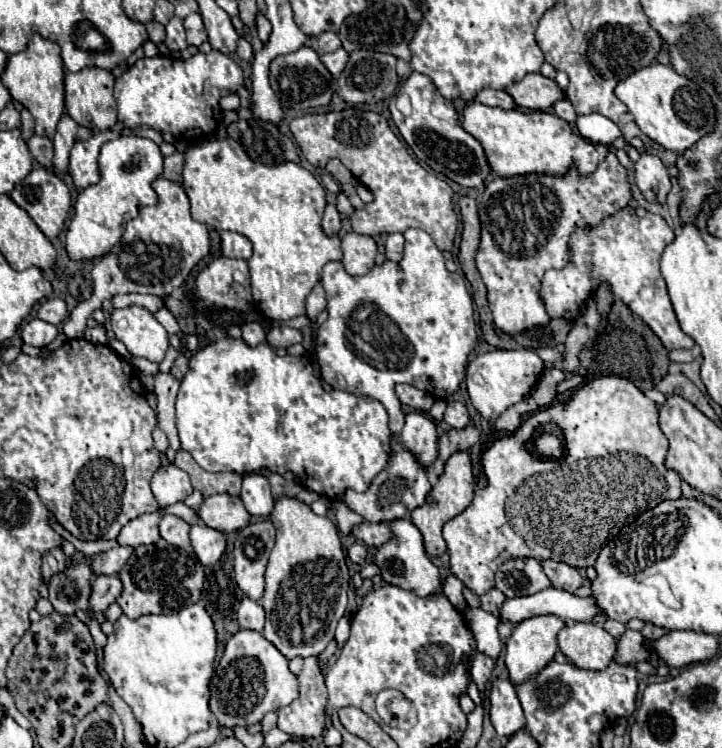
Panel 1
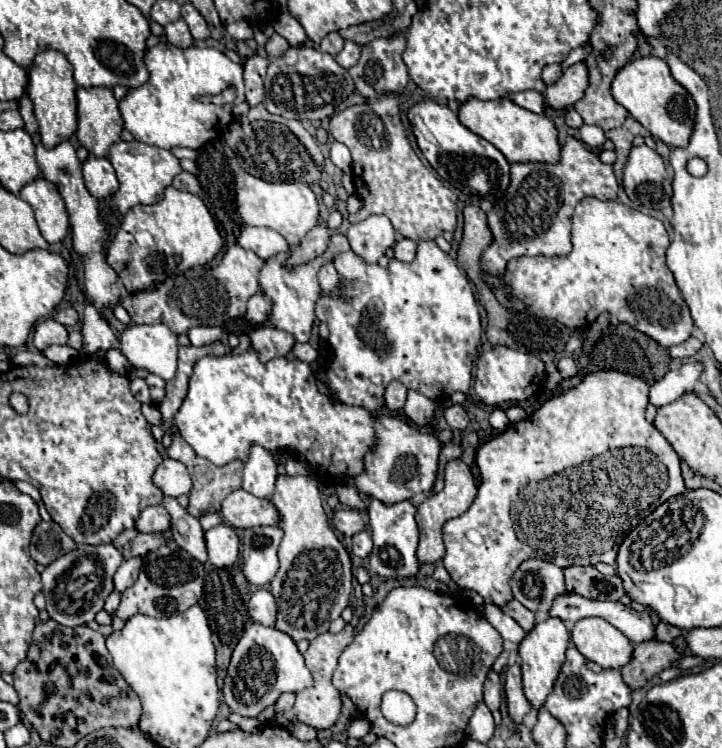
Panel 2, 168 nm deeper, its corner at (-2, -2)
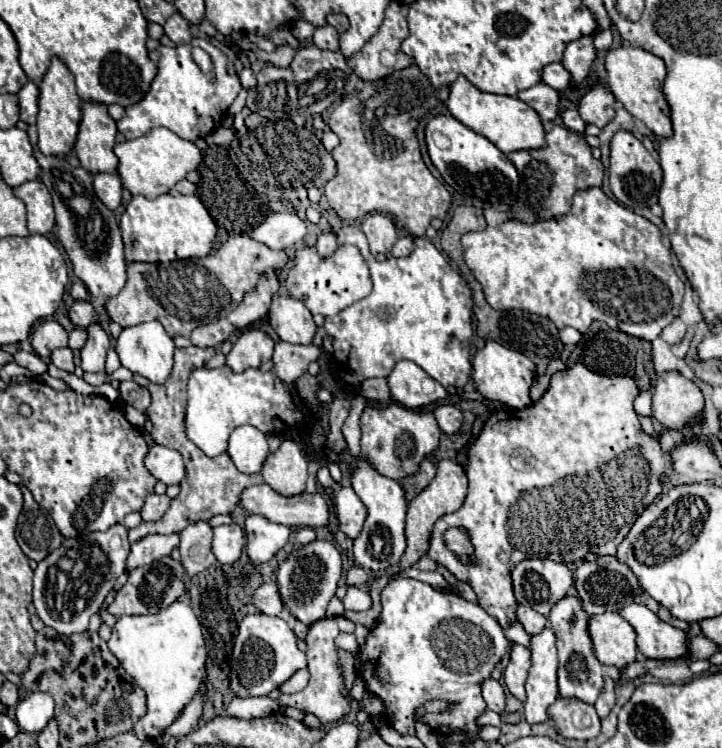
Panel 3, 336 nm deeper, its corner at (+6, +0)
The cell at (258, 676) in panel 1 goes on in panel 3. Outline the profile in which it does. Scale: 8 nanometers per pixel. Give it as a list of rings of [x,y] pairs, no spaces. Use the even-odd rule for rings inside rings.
[[[250,614],[238,626],[238,636],[232,650],[230,690],[240,696],[268,696],[274,688],[280,688],[292,674],[306,668],[306,654],[296,646],[296,634],[282,618],[270,618],[266,614]]]

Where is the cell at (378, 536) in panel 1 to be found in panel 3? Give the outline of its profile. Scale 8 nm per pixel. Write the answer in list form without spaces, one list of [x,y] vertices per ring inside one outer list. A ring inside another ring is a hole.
[[[258,484],[258,486],[248,486],[242,494],[240,494],[240,508],[248,514],[248,516],[262,516],[268,522],[278,522],[290,528],[302,528],[302,526],[328,526],[330,524],[330,512],[326,506],[326,500],[320,494],[308,496],[308,494],[300,494],[300,498],[284,498],[280,494],[276,494],[268,484]]]

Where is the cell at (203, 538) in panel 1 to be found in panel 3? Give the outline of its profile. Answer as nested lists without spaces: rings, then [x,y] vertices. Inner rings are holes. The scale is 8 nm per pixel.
[[[236,524],[212,528],[212,552],[220,564],[234,564],[244,548],[244,532]]]

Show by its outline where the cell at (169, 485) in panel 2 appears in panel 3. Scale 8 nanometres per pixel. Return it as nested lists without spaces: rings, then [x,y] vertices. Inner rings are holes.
[[[152,446],[146,456],[146,470],[166,486],[180,484],[184,480],[184,462],[180,452],[168,450],[166,446]]]

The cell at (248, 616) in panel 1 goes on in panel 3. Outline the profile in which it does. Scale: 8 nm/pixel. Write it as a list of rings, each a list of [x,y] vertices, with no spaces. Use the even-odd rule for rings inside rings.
[[[262,584],[254,594],[252,594],[252,604],[258,608],[258,612],[266,616],[278,616],[282,612],[282,602],[280,596],[276,594],[276,584]]]

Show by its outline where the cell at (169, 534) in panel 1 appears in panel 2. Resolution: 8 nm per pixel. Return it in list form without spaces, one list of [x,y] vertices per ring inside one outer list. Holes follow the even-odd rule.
[[[164,496],[162,506],[170,512],[172,516],[172,532],[174,532],[174,540],[178,542],[178,546],[188,552],[190,556],[194,556],[196,560],[200,560],[202,564],[208,564],[208,552],[206,552],[206,544],[204,544],[204,530],[198,522],[198,518],[190,516],[186,512],[186,508],[182,508],[176,498],[172,496]]]

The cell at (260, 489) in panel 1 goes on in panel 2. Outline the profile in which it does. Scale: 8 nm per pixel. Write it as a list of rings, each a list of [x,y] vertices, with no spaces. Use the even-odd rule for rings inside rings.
[[[252,444],[248,460],[244,462],[244,484],[242,488],[258,498],[270,498],[276,482],[276,460],[260,444]]]

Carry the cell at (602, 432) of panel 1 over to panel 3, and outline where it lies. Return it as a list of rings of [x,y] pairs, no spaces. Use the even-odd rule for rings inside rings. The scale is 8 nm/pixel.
[[[574,364],[572,368],[566,368],[562,372],[556,372],[550,380],[550,388],[544,392],[544,396],[530,404],[528,408],[524,410],[498,410],[494,412],[478,440],[472,444],[472,448],[468,450],[468,468],[466,468],[466,476],[468,476],[468,496],[462,504],[462,508],[458,508],[456,512],[452,514],[444,514],[436,524],[434,524],[434,530],[432,530],[432,538],[430,538],[430,550],[428,550],[428,556],[438,562],[440,566],[448,568],[460,582],[466,582],[472,586],[472,590],[478,594],[480,598],[480,604],[482,608],[494,616],[502,628],[510,626],[512,622],[516,622],[516,598],[514,598],[514,592],[512,592],[512,578],[510,578],[510,572],[512,572],[512,566],[520,560],[526,560],[526,558],[546,558],[546,560],[554,560],[554,562],[564,562],[564,564],[570,564],[570,562],[580,562],[586,558],[586,554],[594,552],[598,556],[614,556],[616,554],[616,548],[618,544],[626,538],[628,530],[632,528],[632,524],[636,522],[636,518],[644,512],[644,508],[656,498],[662,494],[664,490],[664,478],[668,474],[668,462],[666,462],[666,456],[660,448],[660,442],[650,436],[650,434],[644,434],[642,426],[640,426],[640,420],[638,420],[638,414],[634,410],[634,398],[638,396],[638,384],[630,378],[630,376],[602,376],[602,374],[596,374],[592,370],[588,370],[584,364]],[[448,528],[464,528],[468,530],[470,534],[470,542],[472,542],[472,548],[474,548],[474,554],[472,554],[472,562],[462,562],[454,552],[450,552],[450,548],[446,546],[446,540],[444,540],[444,532]],[[500,550],[508,550],[510,552],[510,562],[508,564],[502,564],[498,560],[498,552]]]

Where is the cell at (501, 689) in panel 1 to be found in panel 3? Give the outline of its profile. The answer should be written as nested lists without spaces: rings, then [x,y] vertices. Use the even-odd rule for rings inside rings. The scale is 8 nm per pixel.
[[[514,644],[512,652],[510,652],[510,662],[504,670],[504,684],[510,690],[510,694],[516,696],[520,702],[524,702],[524,698],[526,698],[524,682],[528,676],[528,666],[530,666],[528,648]]]

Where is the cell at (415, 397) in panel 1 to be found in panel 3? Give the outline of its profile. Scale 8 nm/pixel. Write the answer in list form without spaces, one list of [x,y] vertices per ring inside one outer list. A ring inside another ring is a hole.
[[[368,378],[362,382],[360,386],[360,394],[368,400],[376,400],[376,402],[390,402],[390,390],[388,390],[388,382],[386,378]]]

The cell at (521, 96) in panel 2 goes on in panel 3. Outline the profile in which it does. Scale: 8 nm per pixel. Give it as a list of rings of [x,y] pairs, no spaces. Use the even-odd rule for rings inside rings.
[[[542,82],[528,90],[522,90],[518,98],[534,108],[542,120],[554,120],[558,116],[558,92]]]

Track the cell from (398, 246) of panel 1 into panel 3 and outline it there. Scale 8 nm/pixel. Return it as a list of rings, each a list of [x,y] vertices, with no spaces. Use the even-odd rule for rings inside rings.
[[[400,236],[392,248],[392,256],[408,256],[414,250],[414,242],[410,236]]]

